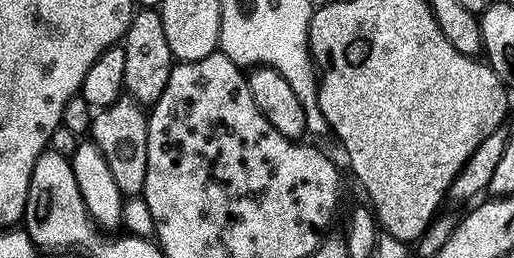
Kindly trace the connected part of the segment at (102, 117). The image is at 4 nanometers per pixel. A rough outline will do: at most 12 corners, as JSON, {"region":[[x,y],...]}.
{"region":[[127,94],[94,115],[91,143],[122,197],[147,178],[146,109]]}

